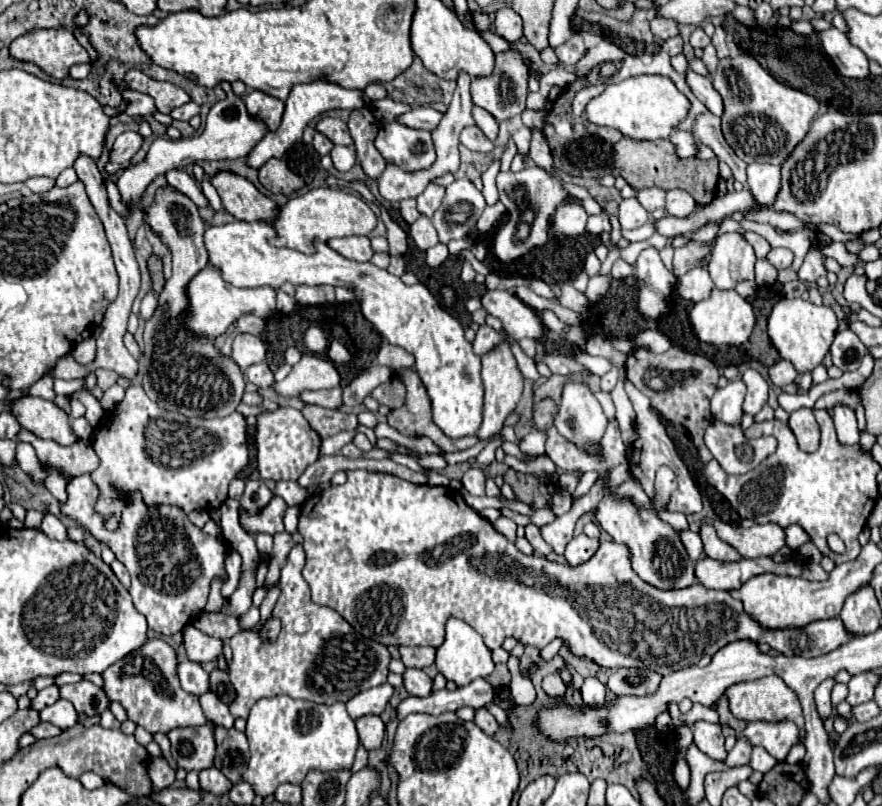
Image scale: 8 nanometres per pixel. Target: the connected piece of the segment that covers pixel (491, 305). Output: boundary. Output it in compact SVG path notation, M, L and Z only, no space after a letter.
M486 291L482 297L482 307L498 317L504 325L504 329L514 337L514 339L524 339L524 337L532 337L532 339L540 339L544 325L538 317L538 313L534 309L530 309L528 305L524 305L514 293L510 291Z

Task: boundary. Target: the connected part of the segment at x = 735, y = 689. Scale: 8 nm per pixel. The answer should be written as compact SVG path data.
M762 677L756 681L746 681L746 683L736 683L730 685L724 691L724 697L728 699L728 707L730 713L736 719L744 719L748 723L754 721L770 721L770 723L778 723L778 721L794 721L800 729L800 743L806 737L806 729L804 729L804 715L802 715L802 705L798 701L798 695L780 679L780 677Z

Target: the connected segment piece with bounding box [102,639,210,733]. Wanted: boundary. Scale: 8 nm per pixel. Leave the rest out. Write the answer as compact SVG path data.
M148 639L140 649L132 651L124 659L110 665L102 677L104 677L104 691L108 699L118 701L126 713L130 715L130 721L144 727L150 733L168 733L170 729L182 727L182 725L204 725L210 723L202 707L198 703L198 697L192 693L186 693L180 687L178 675L176 675L176 653L174 649L162 641L162 639Z

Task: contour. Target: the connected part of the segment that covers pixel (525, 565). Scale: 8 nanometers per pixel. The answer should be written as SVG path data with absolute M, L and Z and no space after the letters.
M354 469L348 471L348 481L344 485L334 485L328 489L322 489L318 493L312 493L302 505L300 505L300 523L298 523L298 531L300 535L304 535L304 551L306 551L306 567L304 567L304 579L310 585L312 591L312 601L318 605L326 605L334 611L338 611L360 635L364 635L366 639L378 641L386 647L390 645L430 645L430 647L438 647L444 641L444 623L448 617L458 617L464 619L470 627L474 627L488 649L498 649L502 645L502 641L506 637L514 637L526 645L534 645L534 647L546 647L554 637L562 637L564 641L570 643L570 649L574 655L586 655L588 659L596 661L598 665L610 667L610 669L618 669L618 667L640 667L640 669L652 669L656 673L672 673L678 671L682 667L690 667L696 665L700 661L700 657L704 653L716 653L722 645L736 641L736 639L752 639L758 643L768 643L772 649L780 651L782 655L800 655L806 659L814 659L820 655L826 655L834 649L838 649L840 645L848 643L852 633L844 627L840 617L832 617L832 619L822 619L822 621L814 621L806 627L800 629L780 629L780 631L766 631L762 629L756 621L750 621L750 617L746 617L742 603L738 599L734 599L728 591L714 591L714 589L706 589L704 585L696 583L690 589L682 589L682 591L660 591L654 589L652 585L644 583L630 567L630 559L628 559L628 549L624 545L618 545L614 541L608 543L600 543L600 549L594 553L594 557L578 567L570 567L570 565L560 565L560 563L552 563L546 557L528 557L524 553L520 553L514 543L510 543L502 533L498 533L484 517L480 517L474 509L470 509L462 495L450 487L432 487L432 485L414 485L408 481L402 481L394 475L388 473L372 473L366 469Z

